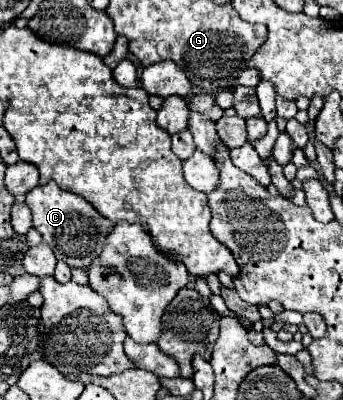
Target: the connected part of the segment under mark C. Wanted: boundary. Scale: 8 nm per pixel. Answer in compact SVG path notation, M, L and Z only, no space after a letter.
M56 182L36 186L26 194L26 204L32 210L34 228L42 234L42 242L48 244L58 260L64 260L70 266L71 280L79 285L88 284L88 268L102 254L106 246L106 236L112 232L112 222L104 218L90 202L78 194L64 192Z

